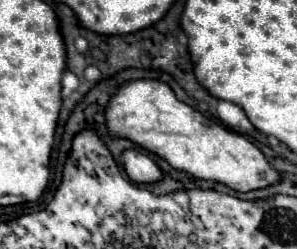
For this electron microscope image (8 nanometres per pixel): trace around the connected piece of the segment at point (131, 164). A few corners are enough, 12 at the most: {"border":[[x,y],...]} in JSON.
{"border":[[125,150],[127,176],[133,182],[151,184],[161,170],[139,150]]}

